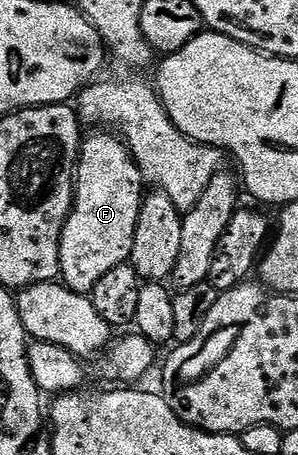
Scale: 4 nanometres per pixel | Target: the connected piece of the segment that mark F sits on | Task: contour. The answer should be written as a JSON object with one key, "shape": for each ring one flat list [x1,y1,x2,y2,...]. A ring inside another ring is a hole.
{"shape":[[92,132,89,138,87,135,83,139,80,163,76,165,76,196,60,237,60,278,63,285,76,294,91,295,94,284,98,284,110,268,118,268,131,259,138,212,145,190,142,172,123,138,112,132]]}

